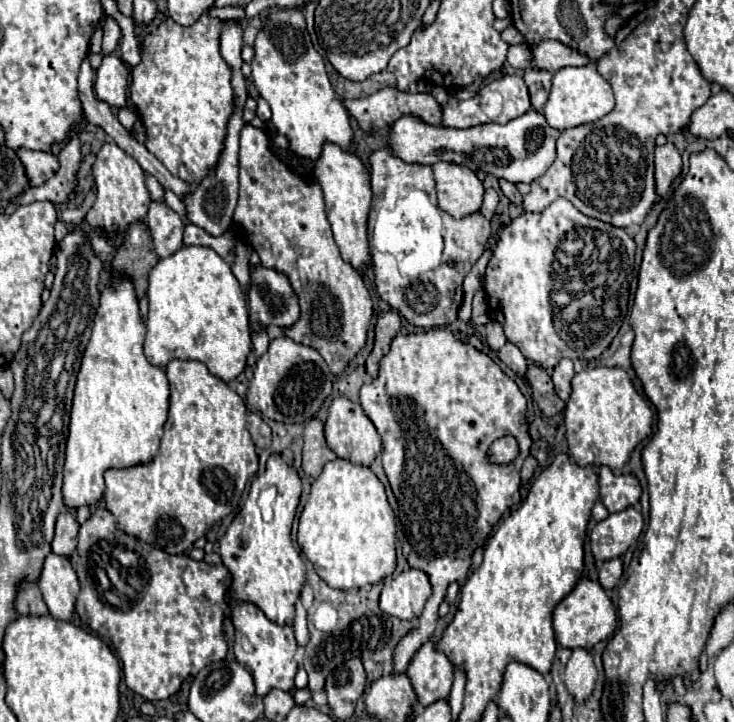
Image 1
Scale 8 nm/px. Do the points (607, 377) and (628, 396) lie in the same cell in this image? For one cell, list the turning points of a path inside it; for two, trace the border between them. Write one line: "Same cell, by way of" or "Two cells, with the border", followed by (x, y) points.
Same cell, by way of (615, 390)

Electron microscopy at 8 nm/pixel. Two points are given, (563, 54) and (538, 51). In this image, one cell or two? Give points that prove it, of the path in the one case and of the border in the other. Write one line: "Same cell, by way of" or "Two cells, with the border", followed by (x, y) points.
Same cell, by way of (539, 50)

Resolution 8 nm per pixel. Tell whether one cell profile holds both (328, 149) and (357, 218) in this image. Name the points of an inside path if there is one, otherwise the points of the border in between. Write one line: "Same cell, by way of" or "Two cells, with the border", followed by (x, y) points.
Same cell, by way of (345, 188), (358, 214)

